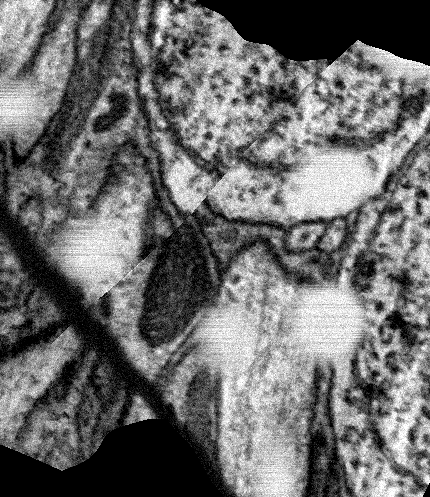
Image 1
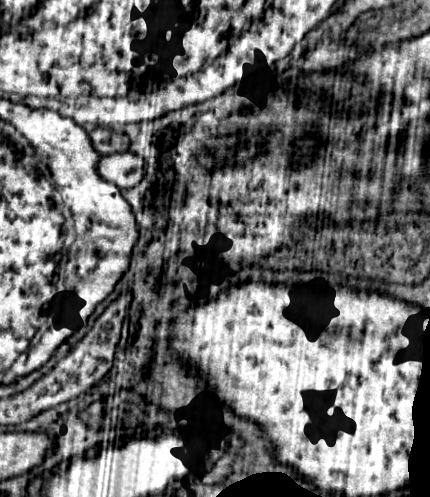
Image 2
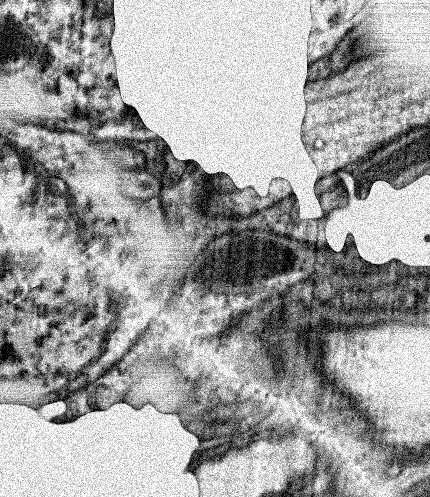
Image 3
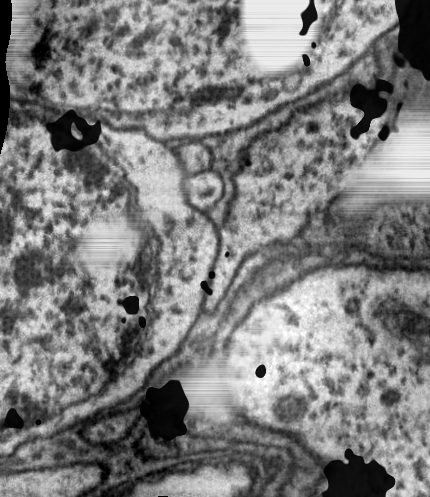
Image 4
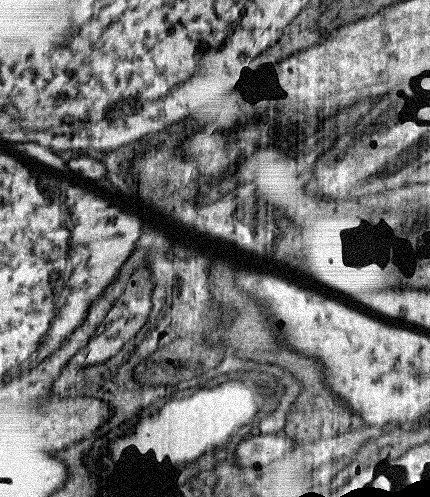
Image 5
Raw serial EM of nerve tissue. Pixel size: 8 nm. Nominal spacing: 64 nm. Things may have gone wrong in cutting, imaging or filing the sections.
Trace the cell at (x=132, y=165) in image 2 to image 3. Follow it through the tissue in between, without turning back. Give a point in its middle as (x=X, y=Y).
(x=140, y=185)

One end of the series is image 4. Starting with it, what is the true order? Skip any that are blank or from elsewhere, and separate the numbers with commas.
4, 2, 5, 3, 1

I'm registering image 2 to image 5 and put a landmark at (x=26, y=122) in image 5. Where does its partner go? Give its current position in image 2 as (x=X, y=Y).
(x=48, y=87)

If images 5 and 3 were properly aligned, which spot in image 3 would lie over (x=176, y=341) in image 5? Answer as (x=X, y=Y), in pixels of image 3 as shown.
(x=210, y=406)

